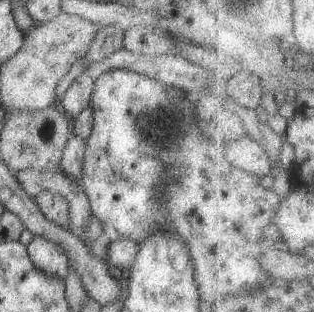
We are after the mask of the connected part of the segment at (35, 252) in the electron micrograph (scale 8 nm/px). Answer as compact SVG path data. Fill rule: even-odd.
M33 236L27 251L35 269L47 273L49 277L57 277L65 281L69 273L68 259L60 245L55 245L43 237Z

